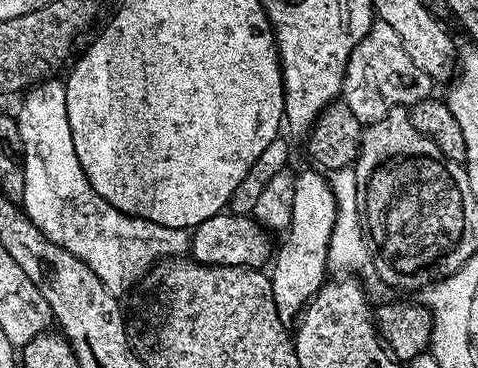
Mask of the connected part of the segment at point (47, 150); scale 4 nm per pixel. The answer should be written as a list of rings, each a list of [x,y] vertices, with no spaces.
[[[48,78],[31,93],[17,110],[25,173],[21,206],[30,220],[54,244],[89,265],[109,293],[117,297],[129,291],[160,259],[188,254],[191,249],[188,228],[158,225],[145,218],[123,214],[89,185],[89,177],[85,177],[85,169],[81,169],[81,161],[77,161],[77,149],[73,149],[73,133],[65,109],[64,80]]]

